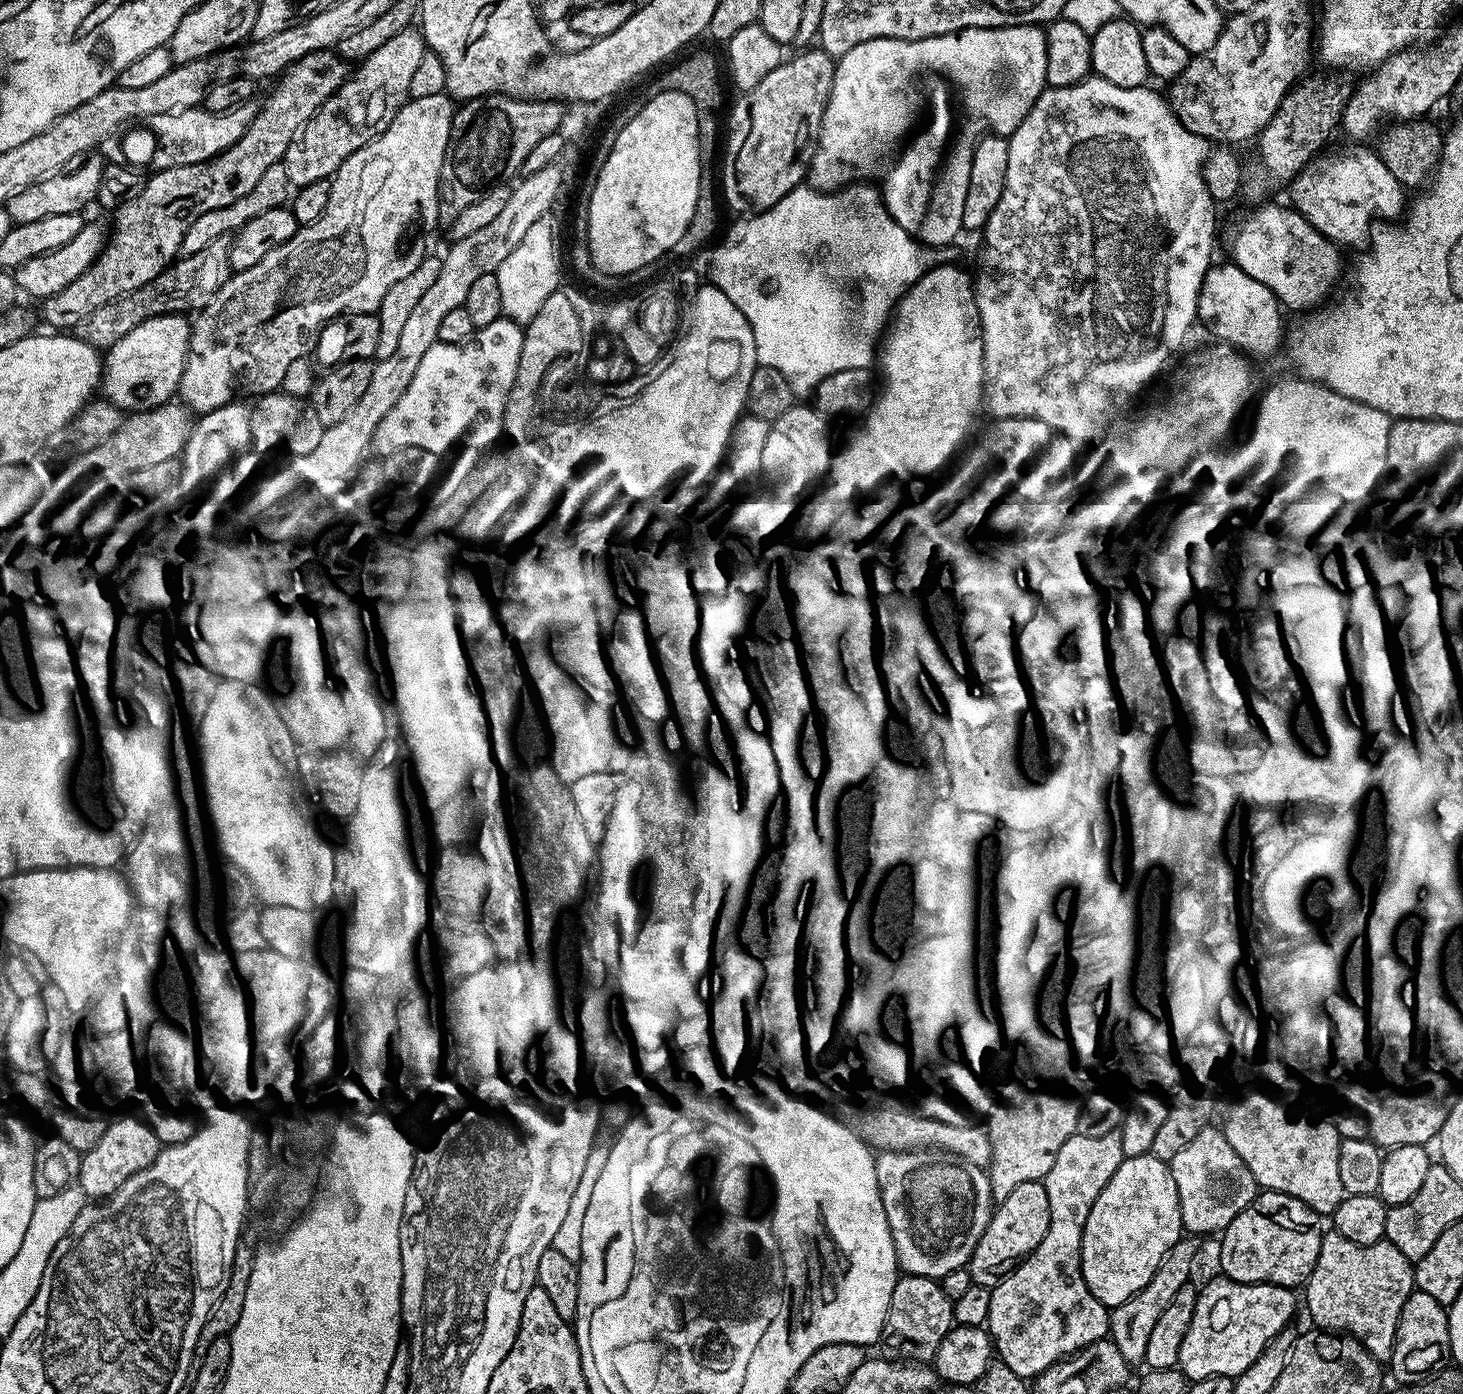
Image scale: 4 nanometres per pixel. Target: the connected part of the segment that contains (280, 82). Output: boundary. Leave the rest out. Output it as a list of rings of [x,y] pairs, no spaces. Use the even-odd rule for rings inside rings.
[[[332,50],[306,54],[289,66],[287,72],[275,81],[276,89],[265,98],[264,102],[262,101],[262,107],[251,126],[238,142],[222,150],[220,155],[198,162],[196,165],[174,166],[170,169],[153,171],[150,175],[152,177],[149,180],[147,177],[141,183],[139,190],[115,209],[113,216],[116,217],[112,220],[112,228],[110,224],[110,235],[107,237],[104,249],[96,255],[93,264],[82,274],[78,274],[78,278],[74,278],[74,282],[70,282],[66,290],[53,296],[43,297],[41,304],[44,305],[38,308],[43,323],[45,320],[52,330],[75,329],[76,324],[94,314],[98,306],[106,306],[106,302],[114,302],[114,298],[130,294],[138,290],[138,286],[146,286],[150,278],[158,278],[158,274],[162,274],[162,270],[177,259],[182,238],[186,230],[190,230],[194,218],[202,218],[206,210],[218,210],[218,206],[230,206],[230,202],[242,198],[242,194],[247,194],[257,184],[258,178],[262,178],[262,173],[268,167],[283,161],[286,150],[292,145],[292,141],[301,135],[304,125],[319,113],[325,102],[339,88],[345,87],[349,79],[348,68],[349,65],[344,59]]]

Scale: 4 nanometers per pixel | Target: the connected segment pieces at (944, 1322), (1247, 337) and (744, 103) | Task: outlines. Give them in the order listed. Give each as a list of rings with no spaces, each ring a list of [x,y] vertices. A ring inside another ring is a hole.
[[[901,1275],[894,1286],[894,1294],[890,1294],[890,1310],[886,1314],[884,1329],[878,1341],[879,1347],[884,1347],[883,1359],[928,1364],[934,1354],[938,1354],[942,1338],[946,1338],[948,1331],[954,1327],[953,1303],[944,1292],[944,1285],[940,1280]]]
[[[1225,262],[1221,268],[1213,266],[1205,273],[1196,302],[1196,319],[1201,325],[1204,323],[1216,335],[1213,337],[1217,341],[1229,344],[1232,348],[1241,350],[1252,358],[1272,356],[1279,348],[1281,351],[1282,341],[1286,336],[1286,323],[1284,324],[1283,314],[1285,315],[1282,305],[1276,299],[1275,294],[1266,286],[1262,286],[1262,282],[1250,278],[1250,274],[1246,274],[1246,270],[1242,270],[1236,264]]]
[[[813,48],[813,52],[800,52],[792,57],[789,55],[758,86],[736,96],[738,98],[732,108],[732,117],[728,120],[728,149],[724,152],[722,200],[734,211],[740,212],[736,214],[741,217],[755,216],[757,212],[770,210],[770,206],[782,202],[782,198],[786,198],[790,190],[805,183],[836,73],[836,60],[828,56],[823,48]]]

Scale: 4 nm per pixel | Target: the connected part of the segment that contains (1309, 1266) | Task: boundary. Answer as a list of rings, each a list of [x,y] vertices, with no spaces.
[[[1261,1191],[1219,1237],[1219,1271],[1243,1284],[1280,1284],[1290,1289],[1303,1285],[1318,1262],[1320,1220],[1307,1204],[1290,1194]]]

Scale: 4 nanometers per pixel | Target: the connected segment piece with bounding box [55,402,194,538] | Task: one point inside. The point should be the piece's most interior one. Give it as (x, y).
(160, 434)

